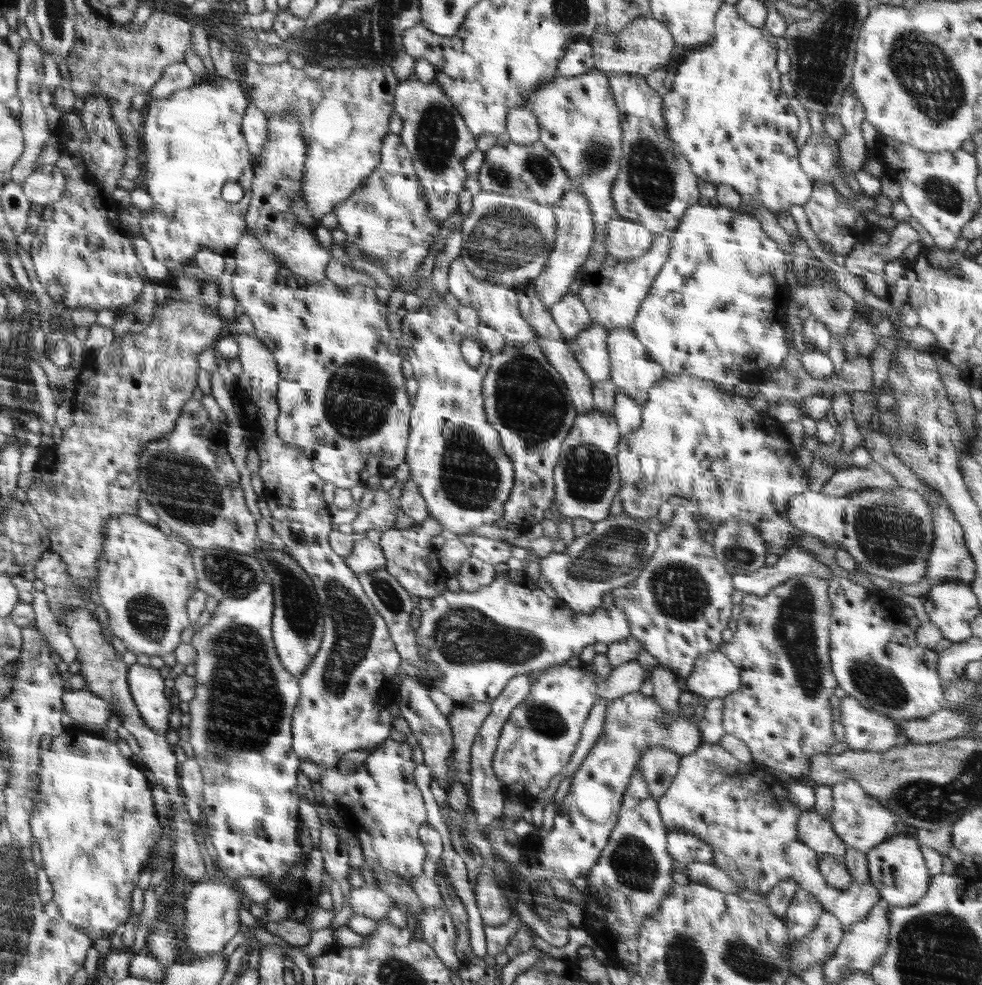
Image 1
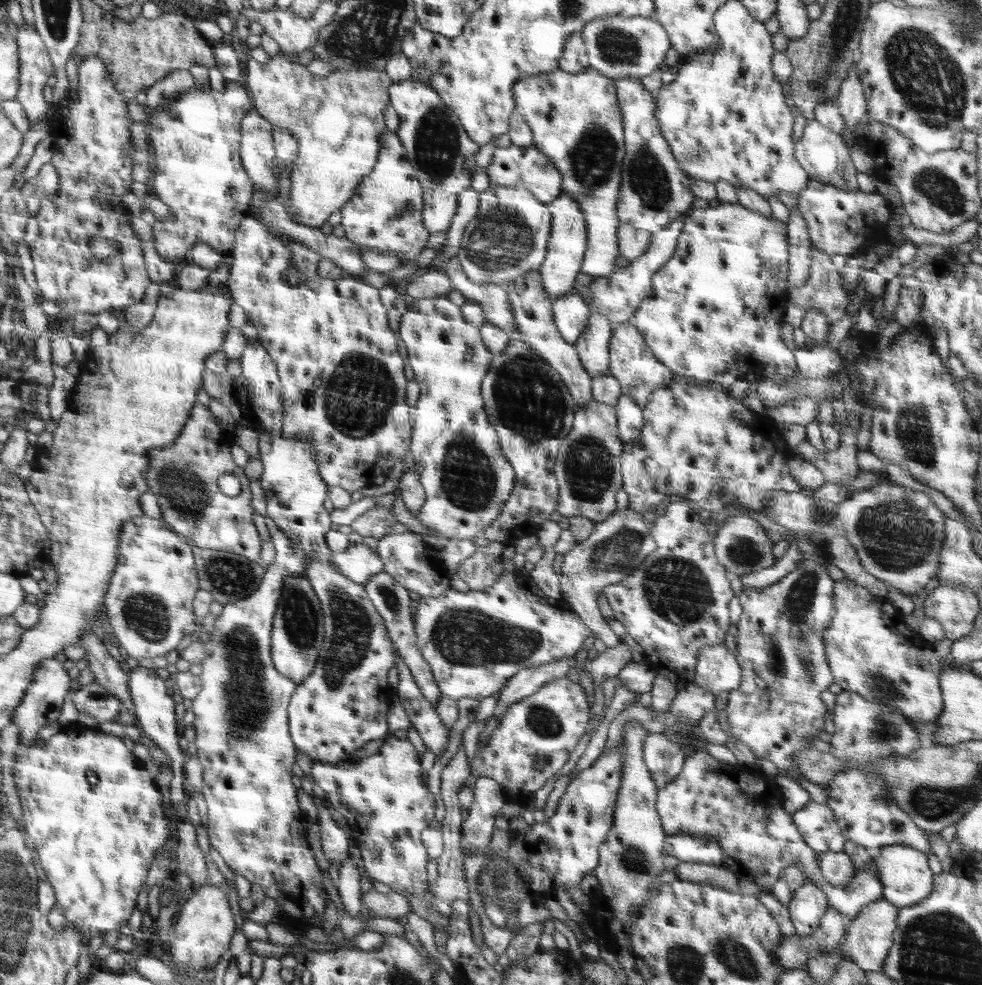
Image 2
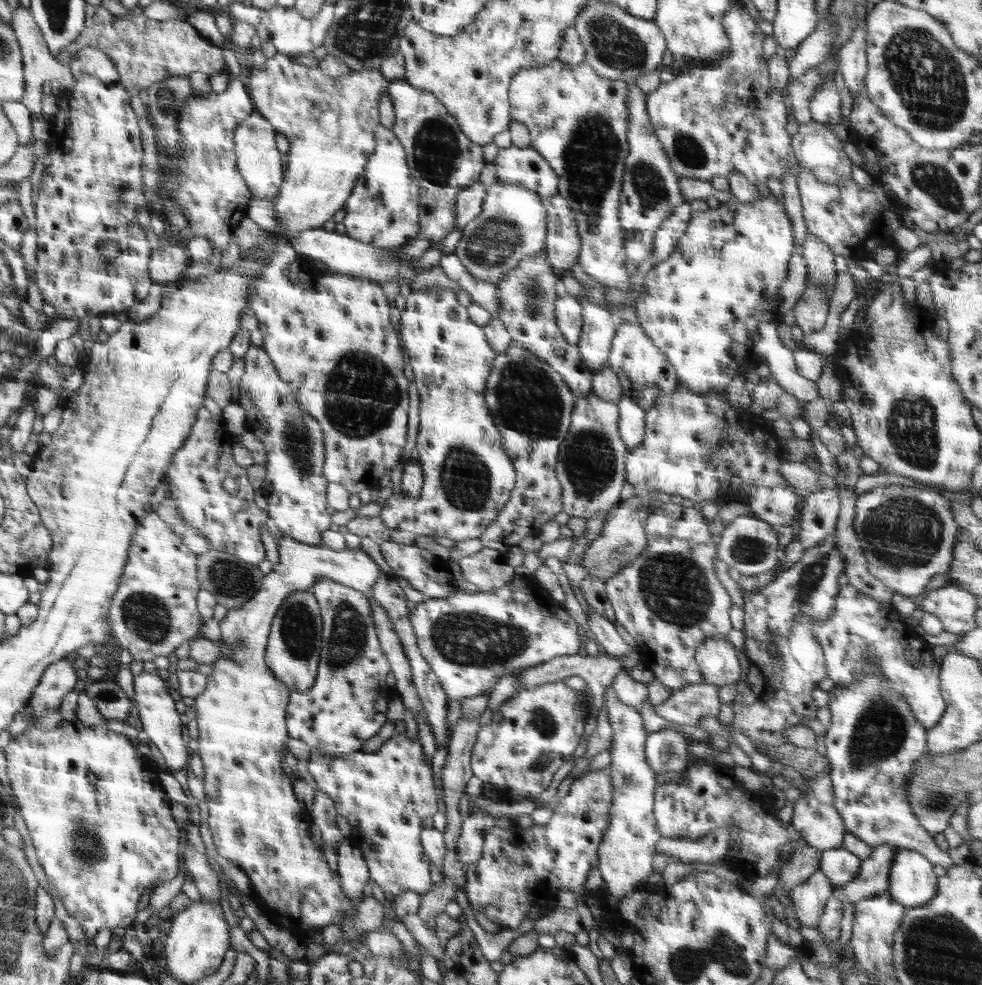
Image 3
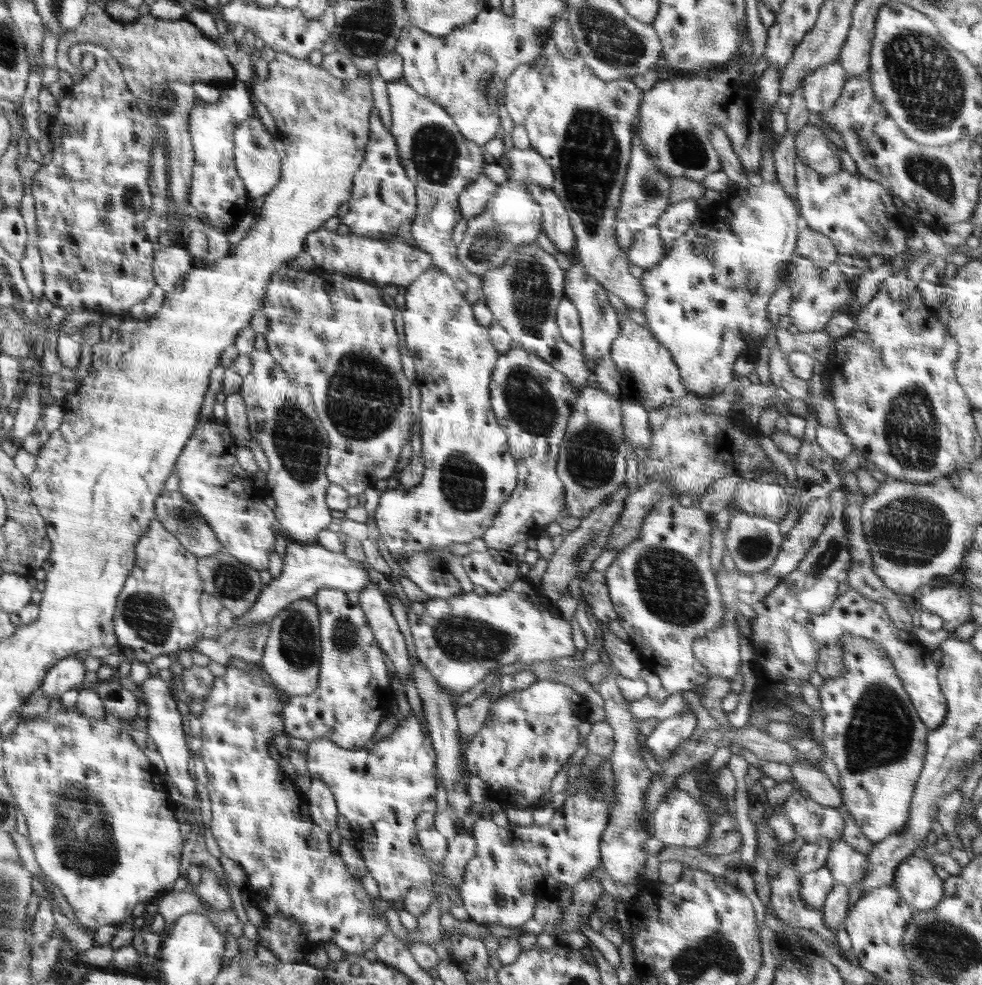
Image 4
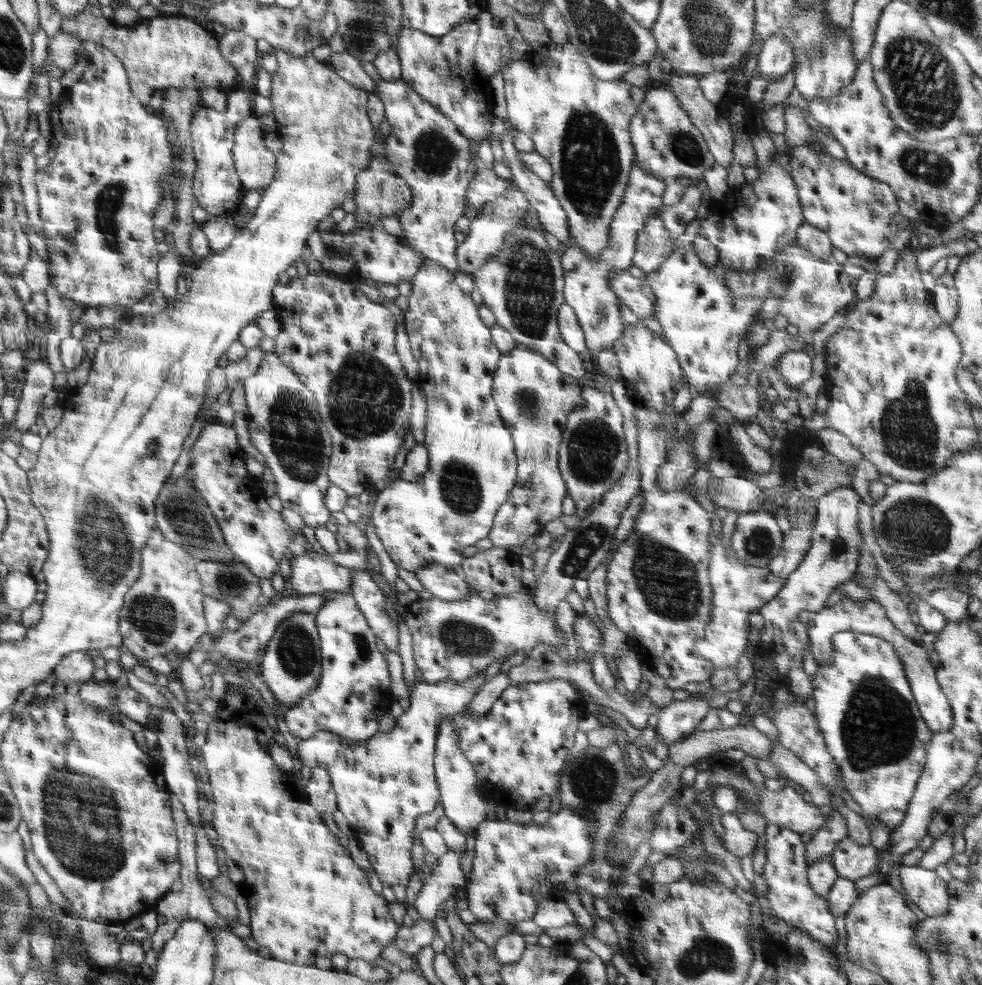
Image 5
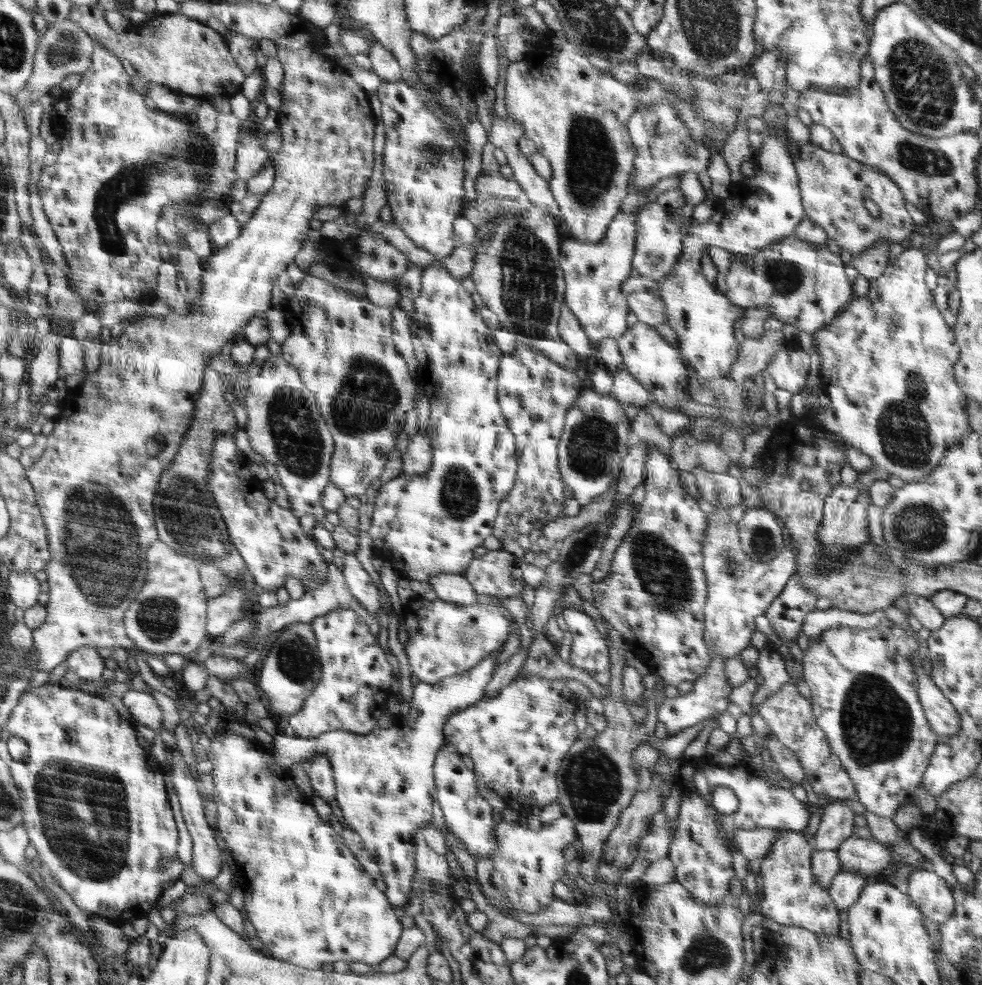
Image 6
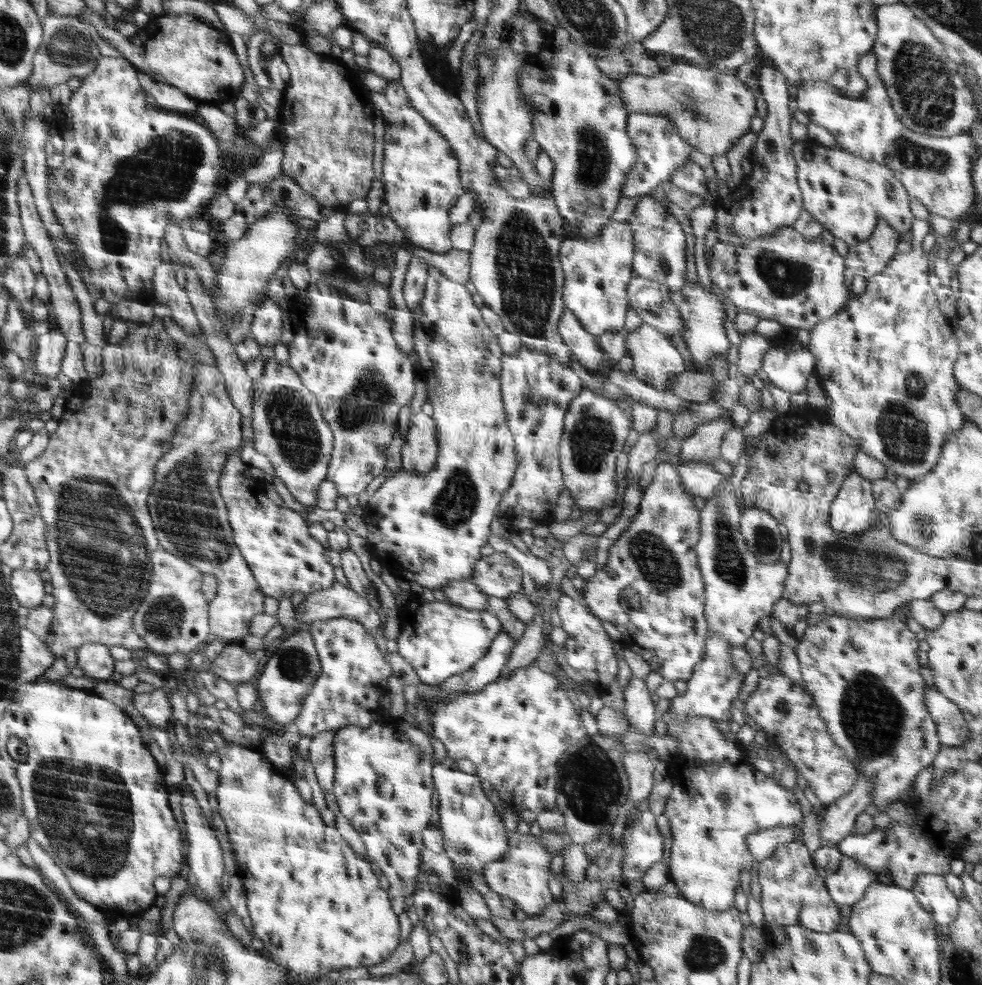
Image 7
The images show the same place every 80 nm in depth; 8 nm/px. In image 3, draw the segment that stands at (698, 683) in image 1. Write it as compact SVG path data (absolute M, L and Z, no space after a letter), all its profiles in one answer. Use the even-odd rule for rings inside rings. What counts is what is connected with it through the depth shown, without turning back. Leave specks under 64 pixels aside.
M727 636L707 638L697 646L695 659L704 683L718 687L740 683L740 662Z

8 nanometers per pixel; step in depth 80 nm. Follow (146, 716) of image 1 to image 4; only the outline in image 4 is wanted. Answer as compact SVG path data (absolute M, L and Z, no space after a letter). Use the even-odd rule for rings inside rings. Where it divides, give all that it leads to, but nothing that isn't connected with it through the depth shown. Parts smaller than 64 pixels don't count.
M150 675L145 682L139 685L142 687L143 704L148 708L148 718L146 718L148 737L156 743L157 751L166 763L166 777L174 782L174 786L178 788L184 798L194 800L197 794L196 787L188 772L191 752L189 751L189 744L186 743L182 723L183 716L177 710L177 702L172 699L174 696L169 687L159 676Z

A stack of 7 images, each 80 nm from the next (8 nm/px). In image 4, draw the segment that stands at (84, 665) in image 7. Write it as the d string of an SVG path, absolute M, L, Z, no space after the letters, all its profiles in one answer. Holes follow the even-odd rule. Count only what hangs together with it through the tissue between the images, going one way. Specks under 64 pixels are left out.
M75 653L62 661L58 661L49 670L44 678L45 682L40 688L50 701L72 688L80 688L85 685L84 675L87 671L84 668L83 661L78 659Z

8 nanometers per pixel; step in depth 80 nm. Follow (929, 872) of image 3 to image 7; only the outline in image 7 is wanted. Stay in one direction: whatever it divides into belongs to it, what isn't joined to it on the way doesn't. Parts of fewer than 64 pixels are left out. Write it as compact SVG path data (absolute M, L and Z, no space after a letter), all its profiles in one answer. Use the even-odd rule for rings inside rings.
M937 874L920 875L913 884L918 904L940 925L948 926L959 913L959 898Z

